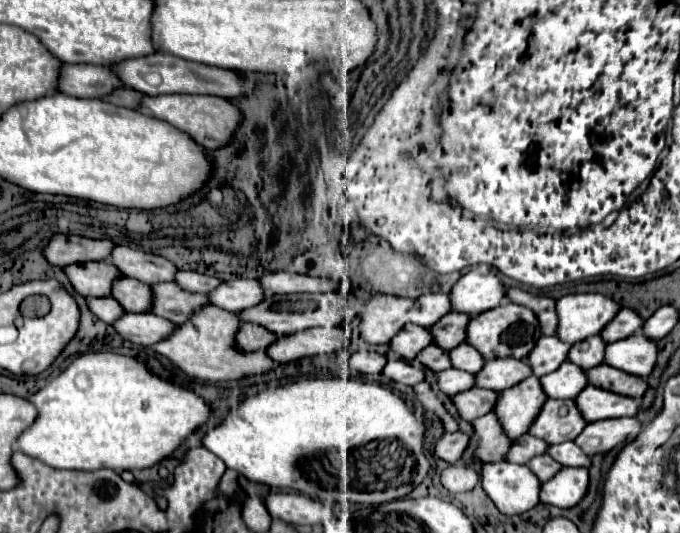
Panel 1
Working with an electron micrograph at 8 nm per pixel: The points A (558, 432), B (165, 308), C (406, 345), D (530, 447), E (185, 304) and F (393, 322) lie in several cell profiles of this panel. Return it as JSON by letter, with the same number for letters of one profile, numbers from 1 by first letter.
{"A":1,"B":2,"C":3,"D":4,"E":2,"F":5}

